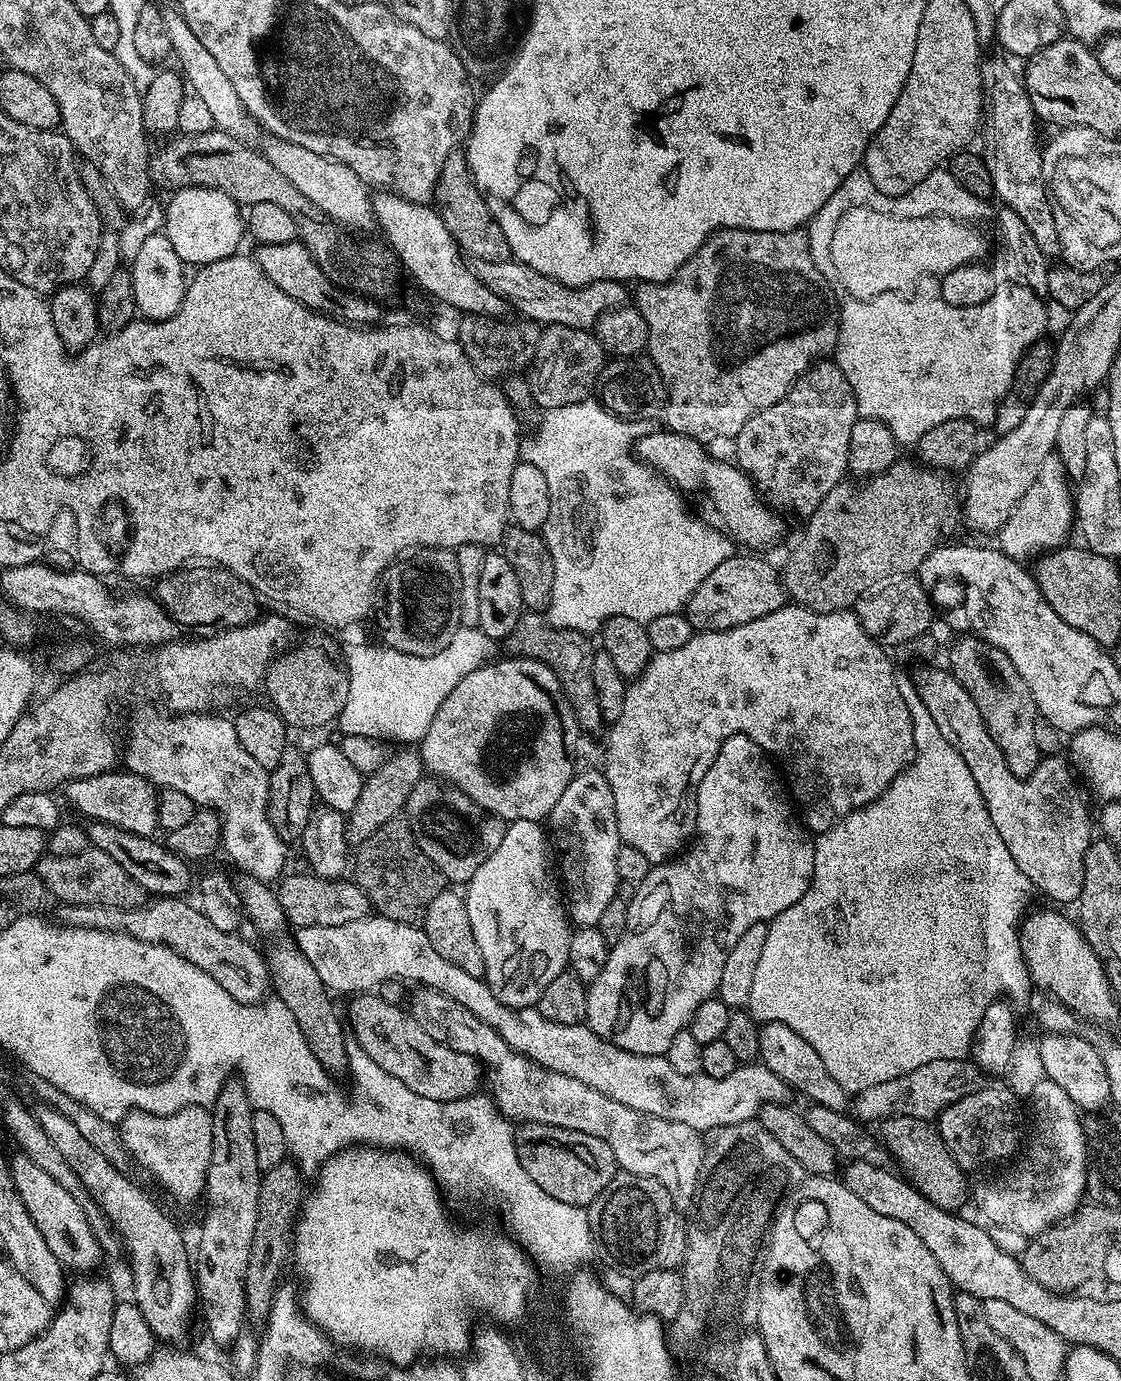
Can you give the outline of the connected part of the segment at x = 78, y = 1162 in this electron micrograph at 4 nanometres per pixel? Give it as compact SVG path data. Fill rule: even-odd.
M50 1107L43 1109L44 1113L39 1113L39 1119L43 1130L50 1138L62 1157L70 1164L70 1169L81 1180L81 1186L85 1193L100 1200L99 1211L107 1217L107 1223L118 1233L119 1239L126 1242L128 1240L128 1260L132 1263L132 1296L131 1299L142 1310L142 1318L150 1322L150 1330L156 1335L160 1342L178 1342L188 1332L188 1319L192 1316L198 1304L196 1278L194 1275L194 1264L190 1259L190 1248L184 1245L184 1236L176 1229L176 1224L135 1184L132 1180L127 1180L125 1173L113 1166L101 1153L96 1150L90 1142L86 1142L85 1136L70 1118L63 1117Z

